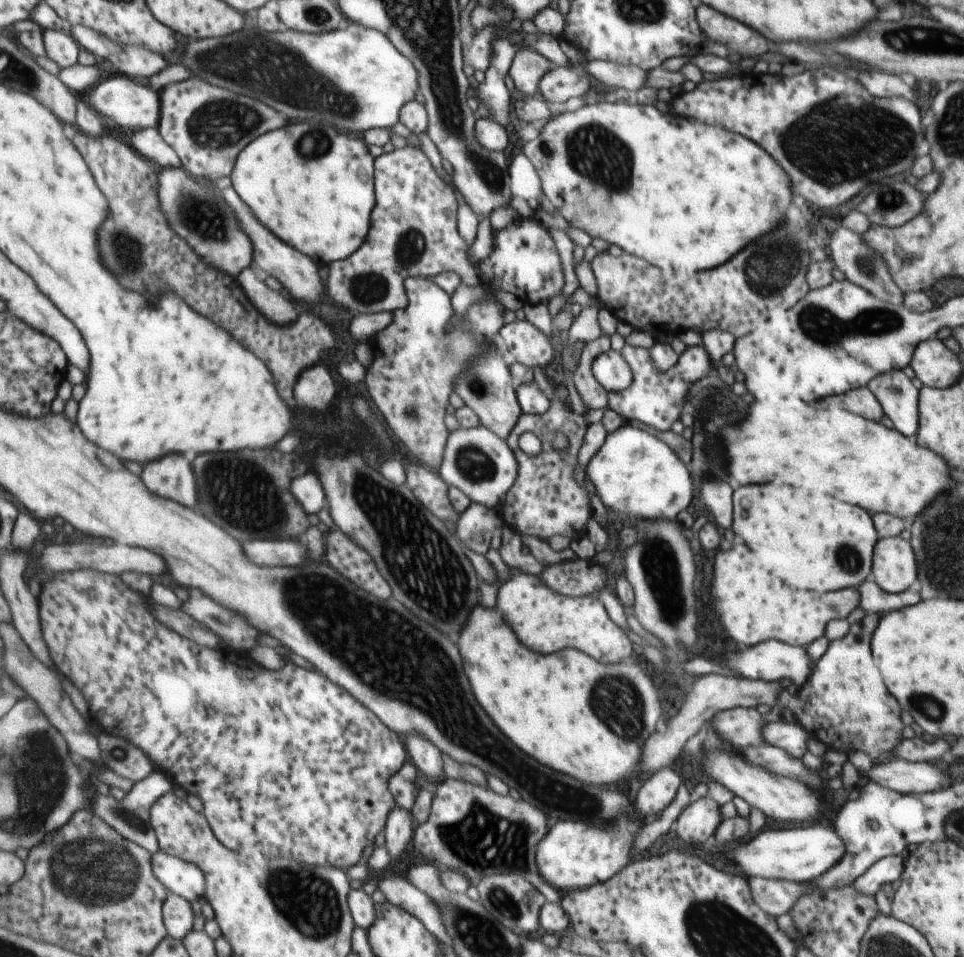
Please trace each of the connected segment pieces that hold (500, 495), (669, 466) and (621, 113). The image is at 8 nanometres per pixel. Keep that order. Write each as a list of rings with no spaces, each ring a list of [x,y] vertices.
[[[484,425],[477,428],[460,428],[450,432],[446,456],[443,456],[440,476],[449,486],[462,491],[472,503],[496,508],[507,495],[517,478],[517,460],[505,438],[499,438]]]
[[[625,423],[620,425],[611,433],[605,434],[605,439],[601,448],[587,462],[585,466],[585,482],[588,486],[595,488],[602,506],[609,508],[613,514],[617,515],[618,525],[625,524],[629,518],[633,520],[663,520],[669,518],[674,520],[677,512],[681,508],[686,509],[691,502],[691,478],[685,470],[685,466],[675,458],[675,454],[663,444],[659,439],[653,438],[645,429],[637,425]]]
[[[595,104],[595,106],[582,106],[573,111],[564,111],[558,116],[550,117],[533,140],[519,144],[523,148],[522,154],[533,164],[537,176],[539,176],[540,190],[549,198],[549,202],[556,212],[574,228],[585,232],[591,239],[598,238],[609,245],[619,247],[624,253],[638,257],[652,267],[663,268],[666,271],[677,274],[677,272],[699,272],[709,270],[715,266],[721,266],[727,262],[733,254],[737,254],[743,246],[753,242],[755,238],[771,232],[781,218],[785,218],[785,210],[791,202],[791,188],[787,174],[775,166],[773,158],[749,142],[747,138],[727,132],[721,126],[707,126],[695,120],[685,120],[671,114],[661,114],[653,106],[629,106],[629,104]]]

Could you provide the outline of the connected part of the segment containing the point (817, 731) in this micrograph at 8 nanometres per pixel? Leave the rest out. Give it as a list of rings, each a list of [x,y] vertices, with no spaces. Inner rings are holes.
[[[865,613],[859,622],[849,626],[843,638],[831,640],[825,653],[815,662],[806,683],[794,695],[789,695],[784,688],[775,702],[775,705],[787,708],[795,721],[828,750],[863,752],[871,760],[887,758],[901,742],[901,708],[885,690],[877,664],[871,662],[870,639],[878,618],[877,614]]]

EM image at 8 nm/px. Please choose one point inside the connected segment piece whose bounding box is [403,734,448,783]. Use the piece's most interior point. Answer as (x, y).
(429, 760)

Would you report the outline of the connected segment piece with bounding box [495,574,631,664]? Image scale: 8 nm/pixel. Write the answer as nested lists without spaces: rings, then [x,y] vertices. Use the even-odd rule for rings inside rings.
[[[515,574],[499,590],[495,608],[505,614],[507,626],[515,638],[535,654],[546,655],[563,648],[579,648],[579,652],[587,652],[587,656],[595,656],[595,660],[603,660],[603,664],[615,664],[631,656],[627,636],[607,618],[601,602],[591,594],[561,596],[543,581],[537,582],[535,577]]]

